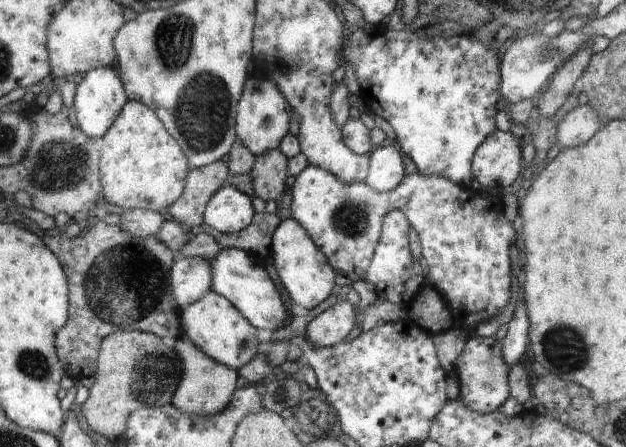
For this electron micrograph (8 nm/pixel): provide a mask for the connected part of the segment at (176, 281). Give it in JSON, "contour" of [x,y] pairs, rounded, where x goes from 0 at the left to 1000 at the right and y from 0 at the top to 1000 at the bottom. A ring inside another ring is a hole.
{"contour":[[[296,573],[275,593],[275,653],[294,694],[339,651],[339,591],[327,577]]]}

